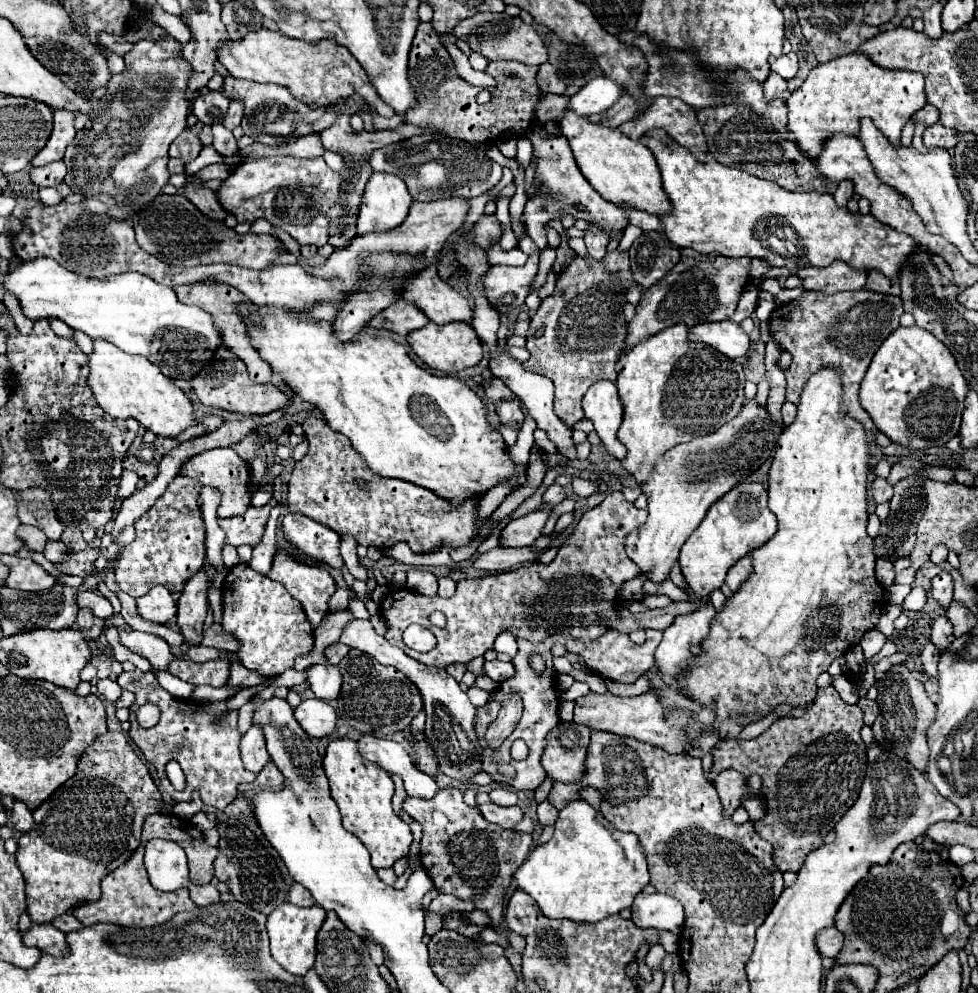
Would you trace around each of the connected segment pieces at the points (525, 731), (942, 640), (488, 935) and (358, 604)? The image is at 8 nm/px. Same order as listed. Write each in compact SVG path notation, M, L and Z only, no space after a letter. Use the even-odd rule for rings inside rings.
M621 491L609 493L597 507L589 509L577 527L571 533L571 543L563 545L557 553L557 557L545 565L545 563L527 563L507 573L487 575L481 579L463 579L457 583L457 591L453 597L425 597L411 593L407 589L391 591L381 601L381 613L387 621L387 633L385 639L391 645L397 645L403 649L409 657L413 657L419 663L435 665L435 667L447 667L453 663L467 665L477 655L483 655L487 649L493 649L493 643L499 633L509 631L515 635L519 651L513 657L513 665L517 669L513 679L507 679L499 685L499 689L493 693L489 703L477 711L477 737L483 745L487 727L497 719L497 713L501 709L501 701L505 695L521 695L523 699L523 717L517 723L515 731L503 741L499 749L489 749L487 741L483 747L483 771L493 777L493 781L501 781L511 785L519 791L533 791L537 785L543 783L547 777L541 755L545 749L545 737L547 733L557 727L559 723L559 703L557 703L557 683L555 683L555 667L553 667L553 653L551 647L561 643L565 645L567 639L577 639L583 643L591 643L599 639L605 631L609 631L607 623L603 621L603 615L609 609L617 607L617 595L625 581L639 577L641 569L627 557L623 549L623 537L643 525L647 521L647 509L637 509L633 503L629 503ZM431 611L443 611L447 617L447 629L431 627L429 613ZM411 625L423 625L431 629L437 637L437 647L429 653L419 653L409 649L401 635ZM537 653L545 659L547 669L541 677L533 673L529 667L529 657ZM515 739L523 739L529 747L529 755L523 761L515 761L509 755L511 743ZM509 763L515 767L515 777L505 777L497 771L497 765Z
M945 615L937 617L931 625L931 641L937 643L939 651L943 653L951 645L953 639L955 639L955 635L953 635L953 625L949 623L949 619Z
M489 926L481 931L479 937L485 943L499 943L503 948L506 947L506 938Z
M351 599L351 603L349 603L349 611L351 611L357 619L371 619L367 607L365 607L363 601L359 601L359 599Z

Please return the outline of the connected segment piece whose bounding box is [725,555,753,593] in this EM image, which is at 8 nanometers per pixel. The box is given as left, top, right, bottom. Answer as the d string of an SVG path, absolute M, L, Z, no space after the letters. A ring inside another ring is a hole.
M747 555L747 557L743 557L741 561L737 561L737 563L729 569L725 583L727 583L729 589L735 593L751 573L753 573L753 565L751 565L751 557Z

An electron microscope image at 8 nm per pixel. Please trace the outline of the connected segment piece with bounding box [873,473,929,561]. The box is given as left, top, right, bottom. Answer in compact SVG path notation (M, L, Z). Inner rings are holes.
M915 473L911 477L901 479L895 485L895 495L891 497L891 519L881 523L881 533L873 539L875 545L875 555L877 559L889 559L889 561L897 561L903 557L909 557L909 553L915 547L915 533L917 533L917 525L923 517L923 507L925 507L925 497L923 497L923 485L929 481L927 475Z

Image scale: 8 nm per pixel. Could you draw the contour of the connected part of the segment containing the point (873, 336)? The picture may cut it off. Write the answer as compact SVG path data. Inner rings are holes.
M869 289L861 291L839 291L833 295L807 291L799 299L785 303L771 315L771 335L773 339L793 355L793 363L787 375L787 401L799 401L801 389L811 373L819 367L835 363L843 377L843 409L861 421L867 433L877 433L873 419L859 403L859 383L885 337L899 327L899 317L903 313L903 301L895 295L883 295Z

